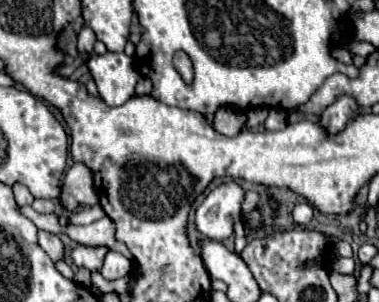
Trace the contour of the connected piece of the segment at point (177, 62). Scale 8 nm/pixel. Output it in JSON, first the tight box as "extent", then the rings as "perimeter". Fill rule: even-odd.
{"extent":[174,51,192,83],"perimeter":[[[178,51],[178,53],[174,55],[174,67],[180,71],[180,75],[184,77],[186,83],[192,81],[192,63],[190,63],[190,59],[188,59],[186,53]]]}

